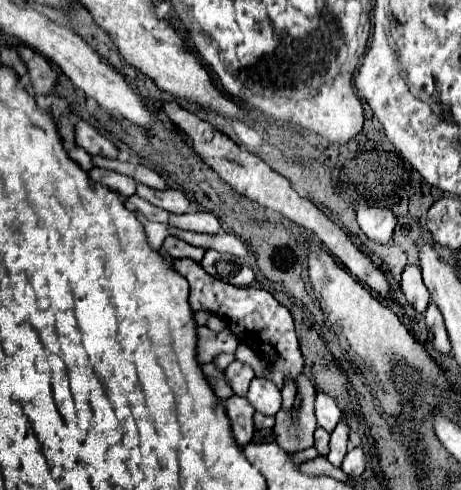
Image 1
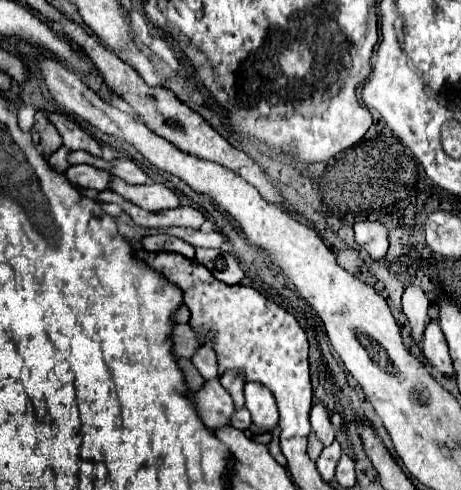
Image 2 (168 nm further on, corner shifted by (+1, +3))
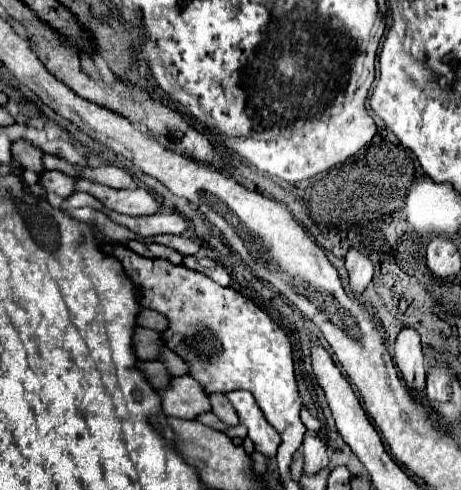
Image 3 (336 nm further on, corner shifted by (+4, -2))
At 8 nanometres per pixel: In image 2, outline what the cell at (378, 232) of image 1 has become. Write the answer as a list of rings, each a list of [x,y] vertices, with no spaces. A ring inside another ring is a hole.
[[[357,222],[355,226],[357,244],[375,260],[381,260],[389,248],[389,234],[381,222]]]

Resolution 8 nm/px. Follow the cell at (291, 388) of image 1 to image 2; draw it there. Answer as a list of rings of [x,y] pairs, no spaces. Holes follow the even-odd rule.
[[[277,425],[272,432],[272,440],[269,443],[269,452],[280,465],[286,467],[287,461],[284,455],[282,454],[280,445],[279,445],[280,431],[281,429],[279,425]]]

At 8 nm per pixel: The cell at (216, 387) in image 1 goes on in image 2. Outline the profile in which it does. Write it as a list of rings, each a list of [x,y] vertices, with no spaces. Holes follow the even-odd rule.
[[[179,358],[177,362],[179,362],[179,366],[181,366],[183,374],[185,374],[185,382],[187,382],[189,390],[193,390],[193,392],[201,390],[205,386],[205,378],[197,372],[197,368],[193,366],[193,362],[189,358]]]

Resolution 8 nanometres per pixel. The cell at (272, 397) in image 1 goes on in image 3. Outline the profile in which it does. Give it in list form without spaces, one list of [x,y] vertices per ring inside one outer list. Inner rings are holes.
[[[228,391],[224,393],[232,407],[238,413],[238,419],[248,429],[248,437],[254,443],[254,449],[262,453],[266,459],[276,457],[276,449],[280,445],[278,431],[266,421],[262,409],[256,405],[252,393],[248,391]]]

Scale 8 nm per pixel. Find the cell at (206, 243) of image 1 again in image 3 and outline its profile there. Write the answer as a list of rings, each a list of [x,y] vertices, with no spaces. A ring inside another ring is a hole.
[[[156,235],[156,237],[144,237],[140,241],[142,243],[160,243],[160,245],[166,245],[166,247],[170,247],[170,249],[182,253],[182,255],[196,255],[202,249],[196,241],[192,241],[188,237],[180,237],[180,235]]]

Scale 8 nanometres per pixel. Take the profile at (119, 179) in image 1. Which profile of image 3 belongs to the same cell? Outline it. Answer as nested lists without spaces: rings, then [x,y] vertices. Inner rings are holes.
[[[42,171],[38,185],[42,185],[46,191],[52,191],[60,197],[68,197],[74,191],[74,179],[60,171]]]

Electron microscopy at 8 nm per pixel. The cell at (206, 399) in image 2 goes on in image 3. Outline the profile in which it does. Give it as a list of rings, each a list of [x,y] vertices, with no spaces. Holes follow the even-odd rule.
[[[190,375],[172,377],[168,389],[158,389],[156,393],[162,397],[162,413],[168,415],[168,417],[178,417],[178,419],[196,419],[196,415],[210,411],[208,395],[202,393],[200,383],[198,383],[196,379],[192,379]]]

